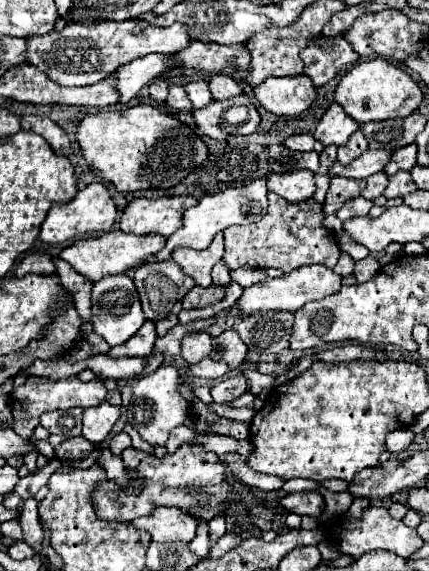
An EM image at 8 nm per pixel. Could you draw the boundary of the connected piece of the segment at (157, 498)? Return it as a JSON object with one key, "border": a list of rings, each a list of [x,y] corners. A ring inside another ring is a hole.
{"border":[[[183,443],[175,453],[167,453],[163,459],[157,459],[155,455],[149,455],[149,453],[129,447],[121,453],[121,457],[123,457],[125,467],[139,473],[139,477],[137,477],[139,483],[133,483],[127,489],[119,487],[113,481],[97,487],[91,501],[95,503],[97,515],[101,515],[101,519],[131,521],[141,515],[149,515],[153,511],[153,507],[157,507],[157,505],[175,505],[193,517],[211,521],[233,499],[227,491],[229,483],[227,483],[225,465],[221,463],[221,459],[215,453],[209,453],[199,445]]]}

